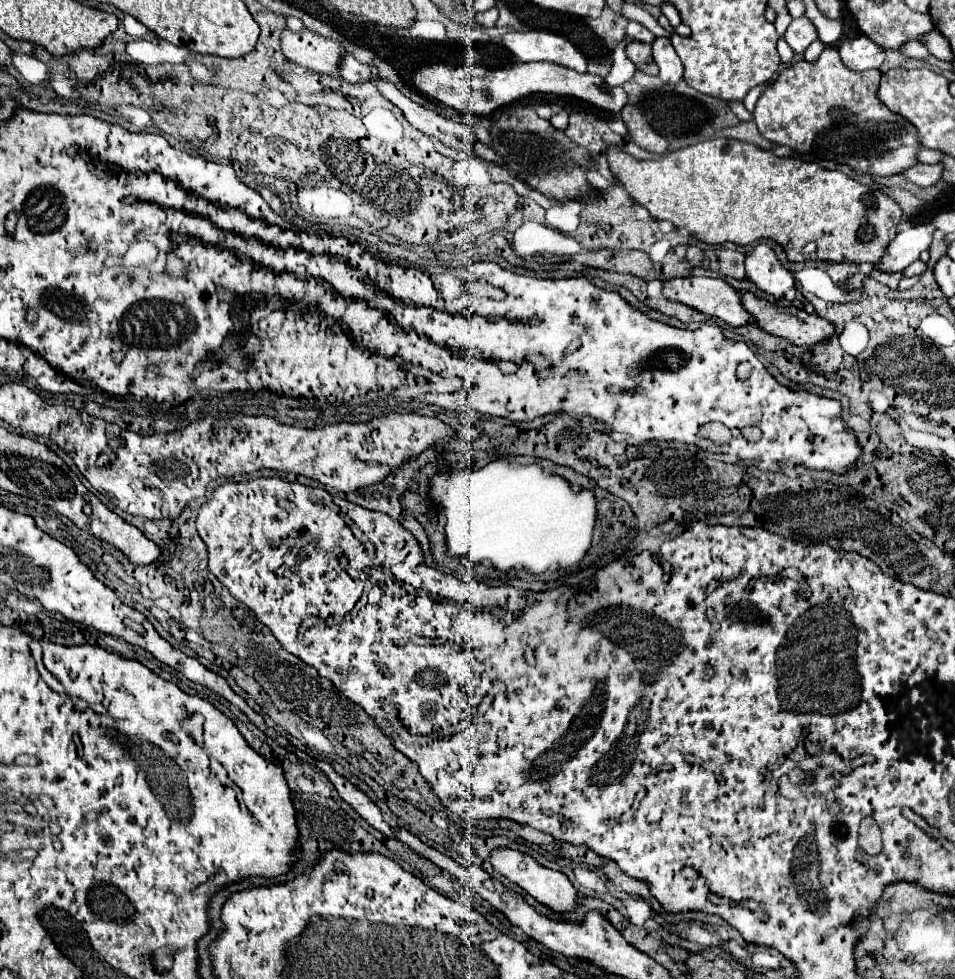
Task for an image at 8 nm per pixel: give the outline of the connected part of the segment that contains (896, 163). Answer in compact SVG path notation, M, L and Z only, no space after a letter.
M827 46L815 62L799 60L789 64L777 76L773 86L761 94L757 102L759 108L755 106L753 116L757 114L755 118L761 136L765 136L767 140L779 146L789 146L799 154L807 152L823 160L847 164L857 174L869 174L869 176L903 174L905 170L917 164L917 152L921 148L921 142L917 142L915 126L905 118L901 118L899 114L893 114L889 108L885 108L877 92L879 92L879 70L853 72L841 62L839 52Z

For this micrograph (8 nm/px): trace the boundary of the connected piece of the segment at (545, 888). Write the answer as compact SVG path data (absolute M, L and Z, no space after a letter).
M495 848L489 852L489 862L493 864L495 872L499 872L501 876L509 878L513 884L517 884L519 888L523 888L529 896L533 896L537 902L557 910L557 912L563 912L563 910L571 910L577 902L577 892L575 888L571 886L571 882L567 880L567 876L563 872L555 872L555 870L549 870L541 864L535 862L535 858L519 852L519 850L511 850L511 848Z

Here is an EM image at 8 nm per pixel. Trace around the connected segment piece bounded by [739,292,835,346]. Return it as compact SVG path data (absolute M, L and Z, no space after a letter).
M739 292L741 304L751 314L751 318L761 326L767 334L789 340L797 346L811 346L827 340L833 334L833 324L815 314L807 314L799 308L779 308L763 298L753 296L751 292Z

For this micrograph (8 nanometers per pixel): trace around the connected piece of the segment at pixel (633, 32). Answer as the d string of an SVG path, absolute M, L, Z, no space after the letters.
M629 22L629 26L627 26L627 36L631 38L631 40L639 40L639 42L647 42L647 44L651 44L653 40L655 40L655 36L653 36L653 32L649 32L645 26L641 26L639 22Z

